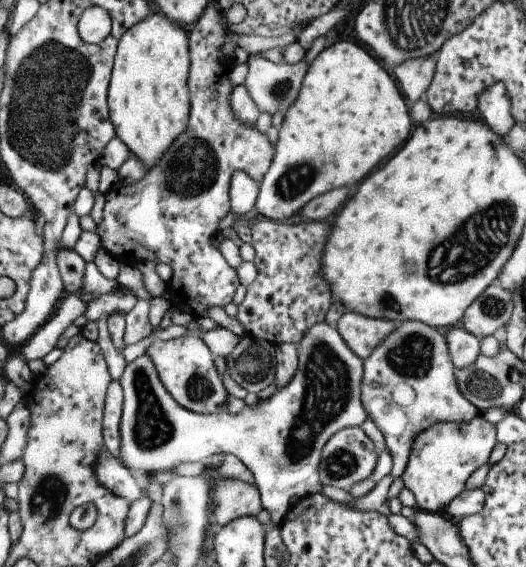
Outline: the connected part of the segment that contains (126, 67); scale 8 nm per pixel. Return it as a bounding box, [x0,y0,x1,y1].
[110,16,190,168]

